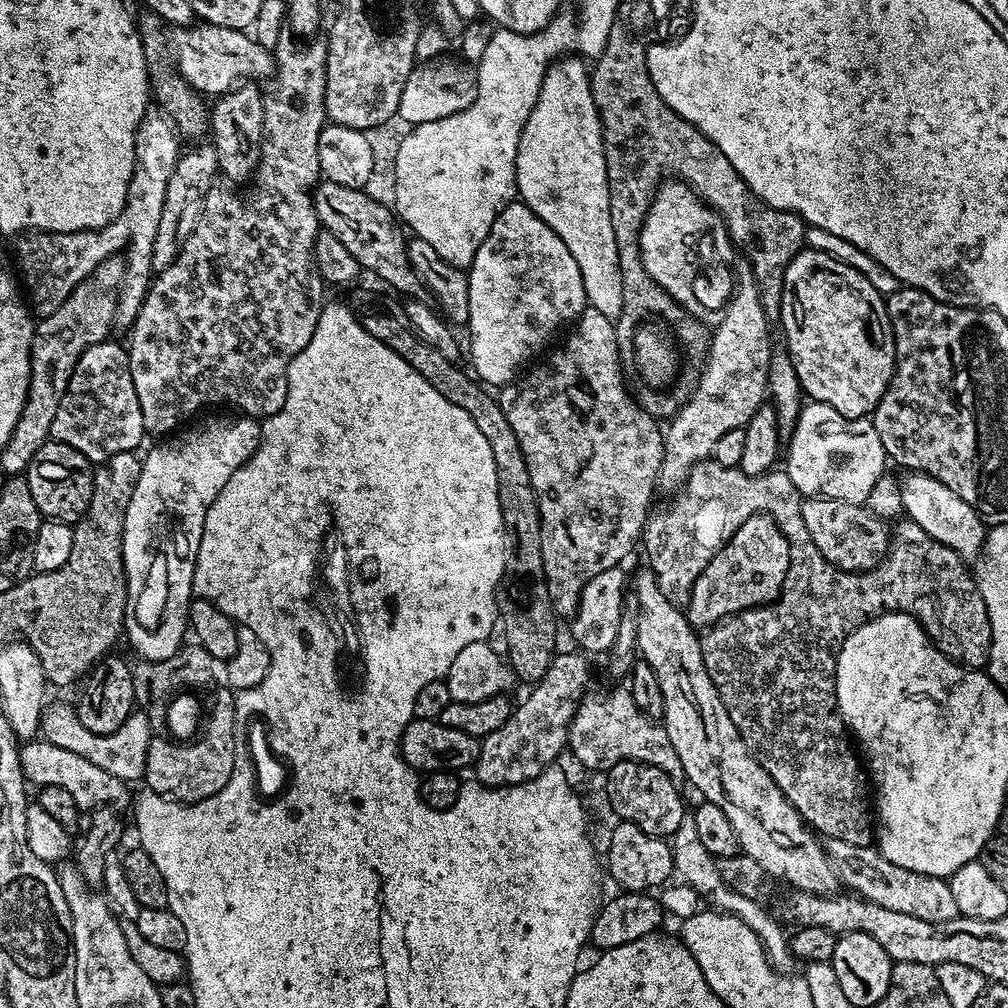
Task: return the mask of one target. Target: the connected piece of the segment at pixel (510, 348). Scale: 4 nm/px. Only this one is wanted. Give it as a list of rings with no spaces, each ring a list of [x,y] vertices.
[[[522,202],[506,205],[494,218],[494,226],[478,246],[466,275],[466,352],[472,355],[471,371],[488,386],[511,384],[525,365],[553,343],[552,335],[563,324],[568,326],[578,319],[588,303],[582,274],[566,244]]]

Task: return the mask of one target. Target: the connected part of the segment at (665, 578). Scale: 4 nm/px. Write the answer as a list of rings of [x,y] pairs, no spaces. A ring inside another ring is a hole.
[[[711,458],[700,461],[692,467],[683,489],[671,497],[672,505],[649,515],[642,533],[642,548],[644,544],[644,552],[648,555],[647,567],[655,574],[662,594],[666,594],[670,602],[687,605],[694,582],[698,574],[702,574],[710,558],[718,554],[720,547],[732,537],[738,526],[742,526],[742,522],[746,522],[746,518],[756,512],[771,513],[776,504],[772,496],[780,496],[780,508],[788,516],[781,515],[778,523],[790,542],[791,568],[786,574],[780,597],[773,605],[765,605],[750,612],[739,612],[736,616],[726,617],[719,624],[713,624],[700,636],[702,662],[706,666],[706,674],[710,674],[710,682],[714,682],[730,714],[730,722],[734,722],[738,734],[742,734],[742,742],[746,742],[756,761],[766,770],[766,774],[770,774],[772,781],[782,790],[782,794],[791,802],[805,824],[821,837],[829,836],[832,840],[841,840],[844,843],[841,845],[849,849],[866,848],[874,840],[870,788],[866,783],[866,772],[857,749],[844,741],[846,729],[844,719],[836,711],[836,700],[828,700],[824,692],[812,692],[816,684],[808,680],[808,668],[800,668],[800,672],[796,672],[796,676],[800,676],[804,684],[792,684],[796,676],[784,676],[784,680],[776,680],[776,676],[780,676],[776,668],[792,668],[792,664],[796,664],[796,660],[804,660],[808,652],[824,660],[824,652],[832,656],[832,644],[836,644],[836,636],[846,636],[844,632],[850,635],[848,628],[852,631],[858,630],[866,621],[898,612],[914,616],[936,649],[950,657],[955,664],[963,664],[965,668],[973,670],[984,670],[987,669],[992,649],[990,618],[986,614],[986,602],[982,600],[960,600],[960,616],[956,616],[956,608],[952,608],[948,600],[940,600],[940,580],[944,580],[944,572],[952,572],[952,568],[944,564],[944,556],[952,556],[954,550],[936,541],[909,518],[901,519],[895,525],[897,528],[894,528],[890,551],[872,571],[843,572],[826,562],[818,546],[814,546],[814,542],[806,534],[800,509],[800,493],[786,483],[783,475],[776,475],[775,471],[771,471],[765,472],[763,476],[751,476],[739,466],[727,468]]]

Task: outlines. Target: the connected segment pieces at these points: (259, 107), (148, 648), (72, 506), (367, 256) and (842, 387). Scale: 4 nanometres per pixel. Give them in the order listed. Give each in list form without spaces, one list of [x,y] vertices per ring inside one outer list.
[[[244,82],[225,92],[210,108],[210,143],[216,151],[216,166],[223,179],[225,176],[228,180],[247,181],[260,160],[260,144],[264,140],[264,93],[250,85]]]
[[[255,418],[236,419],[240,420],[233,424],[212,424],[209,428],[196,428],[193,432],[181,431],[171,438],[161,439],[157,448],[143,453],[138,486],[134,486],[124,523],[124,573],[128,583],[124,632],[126,640],[128,636],[129,642],[136,647],[137,657],[165,660],[185,643],[184,632],[186,636],[190,628],[188,606],[194,599],[192,578],[196,551],[206,526],[206,514],[222,486],[230,482],[230,474],[241,468],[260,444],[261,421]]]
[[[49,438],[38,454],[34,454],[26,473],[30,494],[34,496],[41,517],[70,525],[81,520],[90,506],[93,471],[93,461],[87,460],[78,450]]]
[[[325,179],[323,182],[317,183],[312,197],[312,205],[316,208],[316,219],[320,221],[321,229],[332,234],[334,238],[338,238],[338,242],[342,242],[342,246],[346,246],[346,250],[350,250],[350,254],[354,254],[357,265],[359,265],[363,271],[365,268],[366,271],[373,272],[382,283],[389,284],[389,286],[384,286],[387,286],[389,289],[397,288],[397,290],[392,289],[397,293],[418,293],[416,291],[421,291],[422,285],[420,279],[417,278],[412,267],[408,264],[406,236],[402,231],[401,225],[398,223],[397,217],[394,215],[393,209],[389,207],[389,205],[387,208],[382,201],[375,200],[374,197],[367,196],[366,193],[367,191],[358,188],[335,184],[335,182],[330,179]]]
[[[805,247],[792,259],[790,266],[786,266],[778,323],[784,327],[784,340],[788,343],[786,351],[794,362],[805,397],[830,406],[851,420],[859,420],[876,411],[896,369],[896,339],[885,297],[870,286],[865,276],[830,254]]]

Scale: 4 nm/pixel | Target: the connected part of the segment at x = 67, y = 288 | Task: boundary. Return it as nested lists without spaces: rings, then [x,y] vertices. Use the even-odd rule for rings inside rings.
[[[149,111],[136,127],[136,168],[132,172],[124,208],[107,226],[91,232],[25,232],[15,241],[16,264],[20,267],[18,276],[30,301],[31,311],[37,317],[54,314],[54,310],[58,310],[58,306],[70,298],[73,290],[102,261],[123,253],[123,248],[128,248],[124,283],[120,286],[116,302],[115,327],[131,329],[144,295],[148,293],[150,275],[154,270],[154,234],[158,234],[158,218],[162,218],[162,202],[166,202],[166,186],[170,186],[170,174],[174,174],[176,160],[182,151],[179,142],[181,143],[172,121],[159,111]]]

